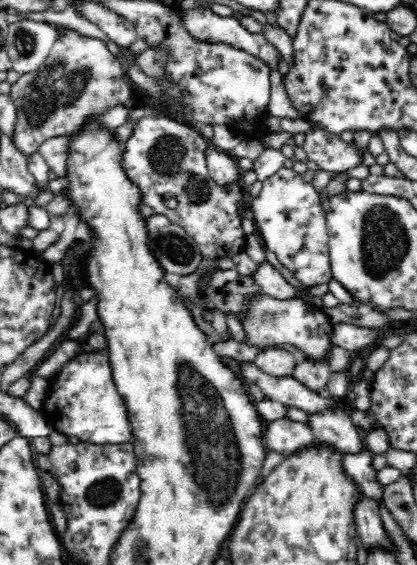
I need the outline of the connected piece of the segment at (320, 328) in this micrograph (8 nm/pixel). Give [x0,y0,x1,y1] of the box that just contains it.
[242,294,334,362]

